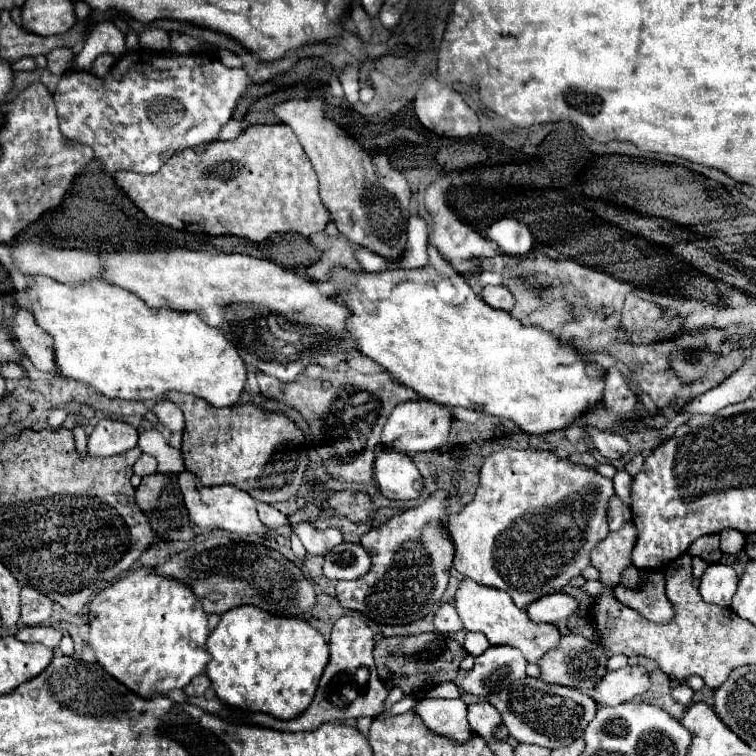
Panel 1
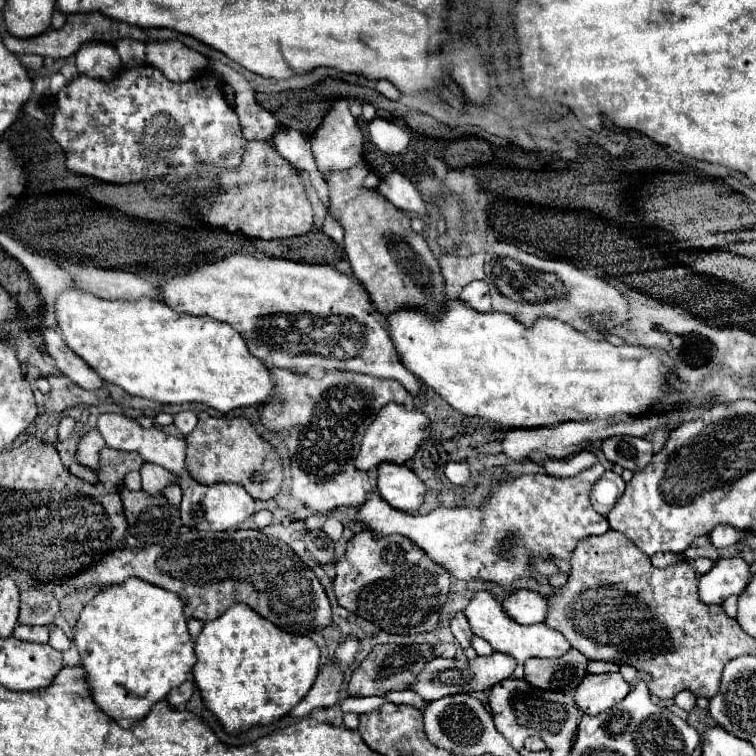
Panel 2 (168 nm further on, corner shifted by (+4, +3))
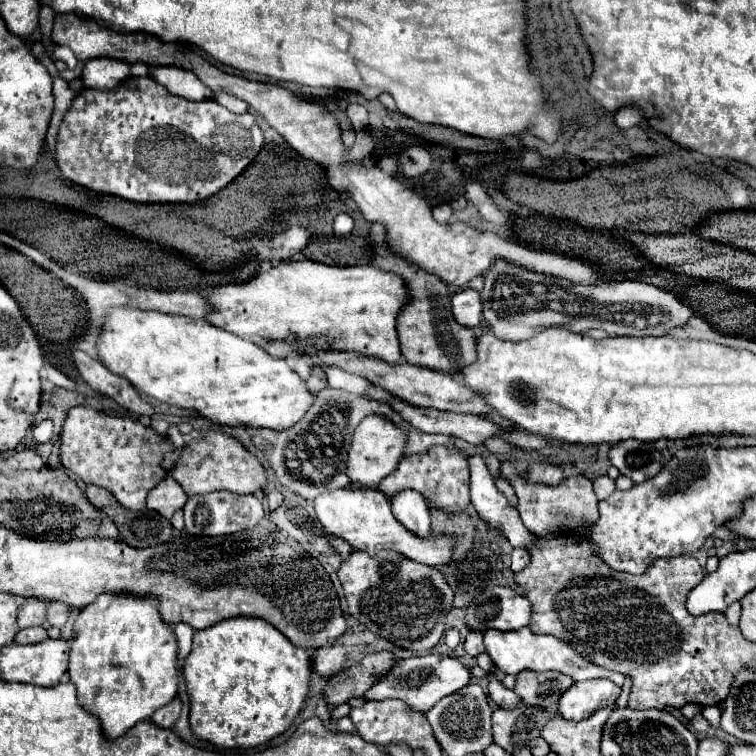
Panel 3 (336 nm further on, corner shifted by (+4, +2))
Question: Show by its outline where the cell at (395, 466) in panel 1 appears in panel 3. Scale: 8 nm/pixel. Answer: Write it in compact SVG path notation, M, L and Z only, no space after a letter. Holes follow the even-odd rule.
M401 491L397 497L391 499L393 515L401 525L405 525L413 535L425 539L431 535L431 517L429 505L421 493L415 491Z

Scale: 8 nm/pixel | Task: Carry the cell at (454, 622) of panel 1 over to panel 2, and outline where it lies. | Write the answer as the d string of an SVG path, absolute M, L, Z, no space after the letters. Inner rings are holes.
M459 612L459 614L455 614L455 616L451 618L451 632L453 632L455 640L457 640L463 648L469 648L469 646L471 646L471 636L473 636L473 632L471 632L471 628L469 628L467 618L465 618L463 612Z

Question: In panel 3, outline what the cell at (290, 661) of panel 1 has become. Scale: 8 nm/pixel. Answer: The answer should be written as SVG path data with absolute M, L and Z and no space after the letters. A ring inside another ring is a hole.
M235 617L209 629L195 631L193 649L183 661L183 677L189 693L191 731L219 749L253 749L279 737L293 725L309 691L311 657L305 649L287 641L283 633L271 629L267 621Z

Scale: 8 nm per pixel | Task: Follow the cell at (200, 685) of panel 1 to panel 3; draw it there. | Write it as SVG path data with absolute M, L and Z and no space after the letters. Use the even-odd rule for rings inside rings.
M173 699L169 705L165 705L153 713L151 723L155 723L161 729L171 729L179 717L179 711L181 711L181 701Z

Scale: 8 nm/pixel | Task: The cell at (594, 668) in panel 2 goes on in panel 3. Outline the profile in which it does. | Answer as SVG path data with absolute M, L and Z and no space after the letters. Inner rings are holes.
M523 627L519 631L497 631L497 629L489 629L483 633L485 635L485 647L487 653L493 657L497 669L501 669L503 673L511 673L517 675L525 669L529 671L557 671L563 675L569 675L573 681L585 681L585 679L595 679L595 677L603 677L603 679L611 679L613 683L617 683L619 687L623 687L623 675L597 667L591 661L585 661L581 655L577 655L571 645L555 639L553 635L535 635L531 633L529 627Z

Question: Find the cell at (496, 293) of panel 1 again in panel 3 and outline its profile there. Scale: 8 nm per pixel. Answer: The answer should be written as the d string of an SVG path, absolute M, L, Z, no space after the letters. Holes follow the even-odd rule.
M473 289L455 293L451 299L451 311L455 321L459 321L459 325L477 327L481 323L481 311L483 311L479 293Z

